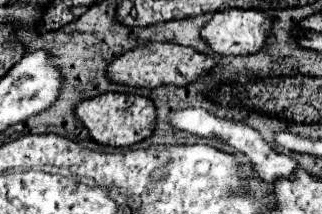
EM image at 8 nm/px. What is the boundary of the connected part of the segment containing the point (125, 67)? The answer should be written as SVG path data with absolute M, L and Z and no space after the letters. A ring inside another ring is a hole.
M145 43L145 45L137 45L135 49L119 55L117 59L113 59L107 65L105 75L113 83L131 85L131 87L159 87L159 85L185 87L187 83L195 81L199 75L209 73L213 65L215 65L215 61L211 57L201 55L191 47L181 47L181 45L173 45L173 43Z

